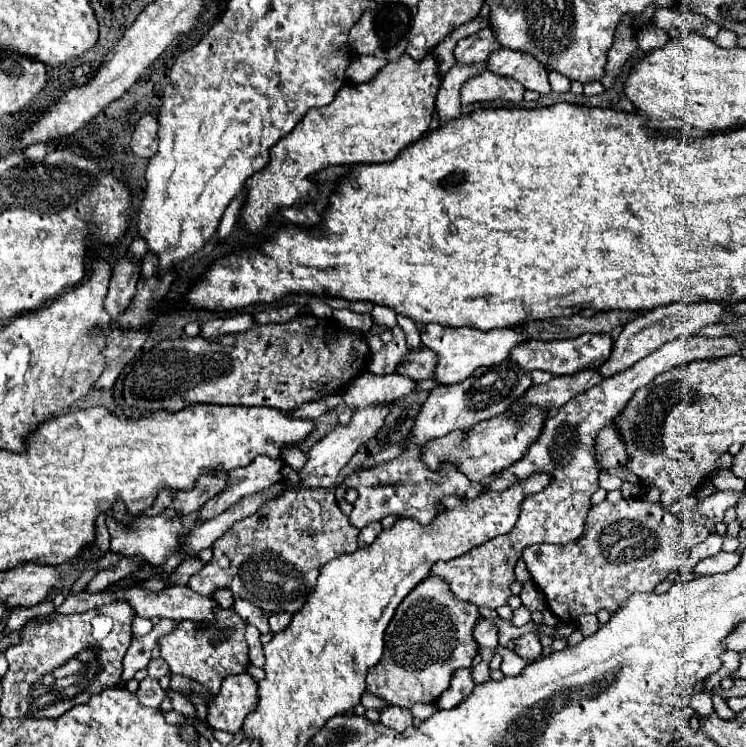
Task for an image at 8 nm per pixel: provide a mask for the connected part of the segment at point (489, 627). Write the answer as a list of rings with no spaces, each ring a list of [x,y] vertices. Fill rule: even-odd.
[[[481,619],[475,627],[475,641],[479,643],[479,647],[497,647],[497,627],[491,621]]]

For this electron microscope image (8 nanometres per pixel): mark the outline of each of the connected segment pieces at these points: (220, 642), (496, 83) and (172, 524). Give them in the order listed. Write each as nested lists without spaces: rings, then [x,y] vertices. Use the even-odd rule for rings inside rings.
[[[217,608],[216,619],[211,622],[192,622],[189,620],[177,621],[177,627],[159,637],[157,645],[161,649],[161,657],[167,661],[170,672],[182,674],[199,685],[205,685],[211,697],[219,693],[221,681],[227,675],[239,675],[247,669],[249,657],[247,657],[247,643],[245,643],[245,621],[237,617],[233,609]],[[229,629],[227,637],[221,637],[221,633]]]
[[[485,71],[465,81],[465,85],[461,87],[461,103],[467,105],[475,101],[495,101],[495,99],[519,103],[523,101],[523,93],[525,93],[525,87],[519,81]]]
[[[167,509],[165,513],[161,513],[161,517],[151,517],[151,519],[139,519],[133,523],[133,527],[125,529],[123,525],[119,525],[115,519],[105,521],[109,527],[109,535],[111,535],[111,547],[109,551],[121,555],[121,557],[133,557],[133,555],[143,555],[151,565],[163,565],[165,559],[181,545],[181,541],[187,537],[187,529],[183,529],[181,525],[181,513]]]

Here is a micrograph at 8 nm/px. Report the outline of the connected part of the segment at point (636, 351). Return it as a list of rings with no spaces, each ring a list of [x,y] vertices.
[[[671,303],[665,307],[655,307],[653,311],[647,311],[645,315],[641,315],[625,325],[621,335],[617,337],[617,343],[613,345],[611,357],[601,365],[601,375],[613,377],[615,373],[629,369],[639,359],[643,359],[649,353],[653,353],[655,349],[659,349],[663,343],[673,341],[675,337],[695,335],[701,327],[719,323],[725,311],[727,311],[725,303]]]

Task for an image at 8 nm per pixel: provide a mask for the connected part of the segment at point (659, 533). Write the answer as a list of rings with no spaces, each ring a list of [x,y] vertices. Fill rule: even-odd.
[[[621,499],[619,503],[603,501],[591,507],[585,521],[585,531],[577,541],[571,541],[567,545],[551,545],[551,543],[531,545],[529,549],[523,551],[523,559],[527,563],[531,579],[545,595],[547,607],[561,621],[573,621],[583,613],[597,613],[599,609],[615,613],[617,607],[621,607],[621,603],[629,599],[633,593],[653,591],[655,585],[667,579],[671,573],[678,573],[679,563],[685,557],[689,557],[691,549],[697,543],[705,541],[707,537],[709,529],[703,525],[701,517],[677,519],[661,505],[649,505],[647,501],[635,501],[635,499]]]

